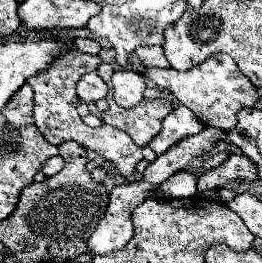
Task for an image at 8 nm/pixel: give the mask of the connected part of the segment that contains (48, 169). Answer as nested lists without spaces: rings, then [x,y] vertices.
[[[55,156],[55,158],[49,158],[45,164],[43,164],[43,174],[45,176],[53,176],[57,172],[61,172],[65,166],[65,160],[61,156]]]

